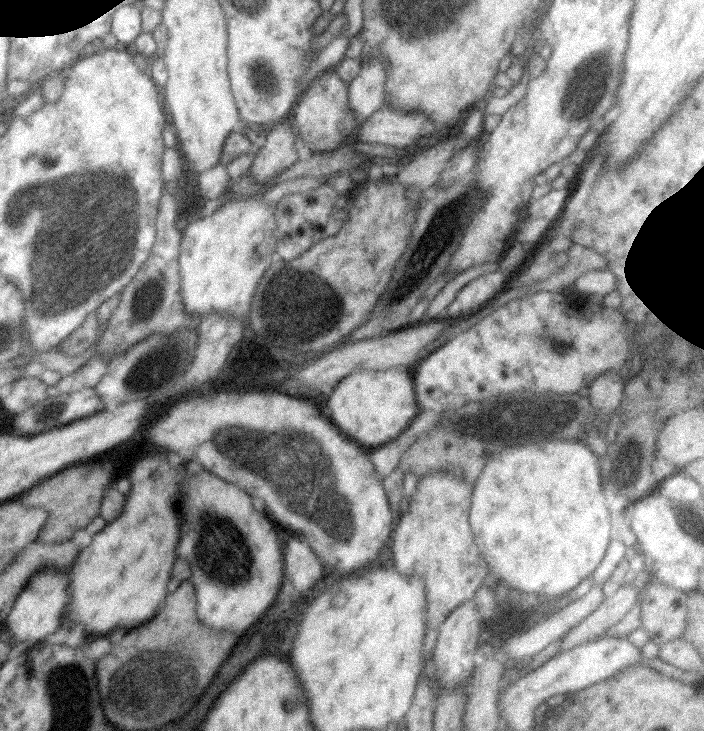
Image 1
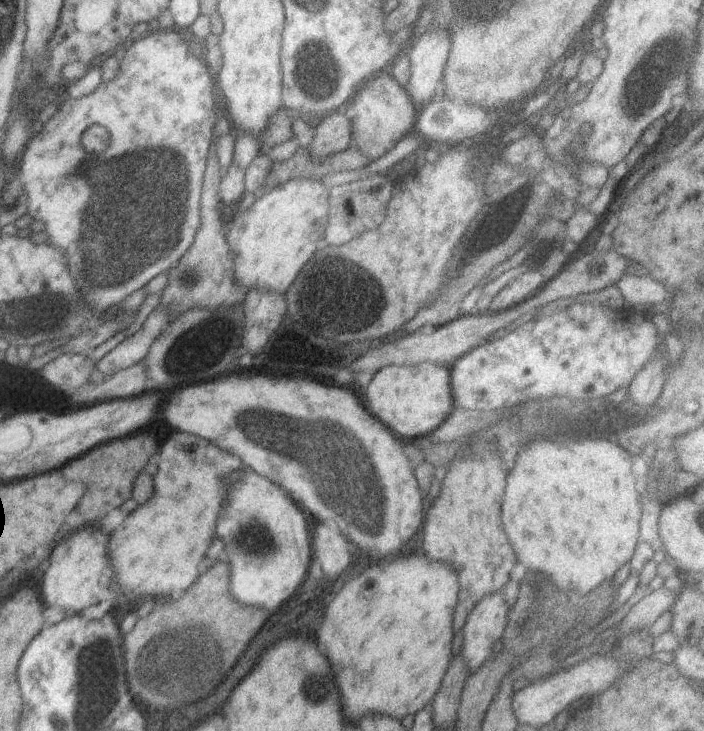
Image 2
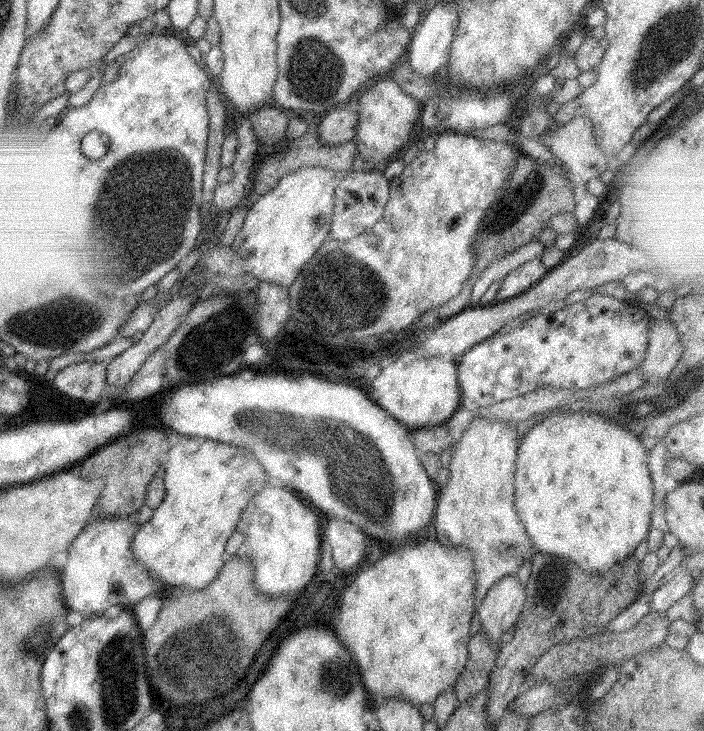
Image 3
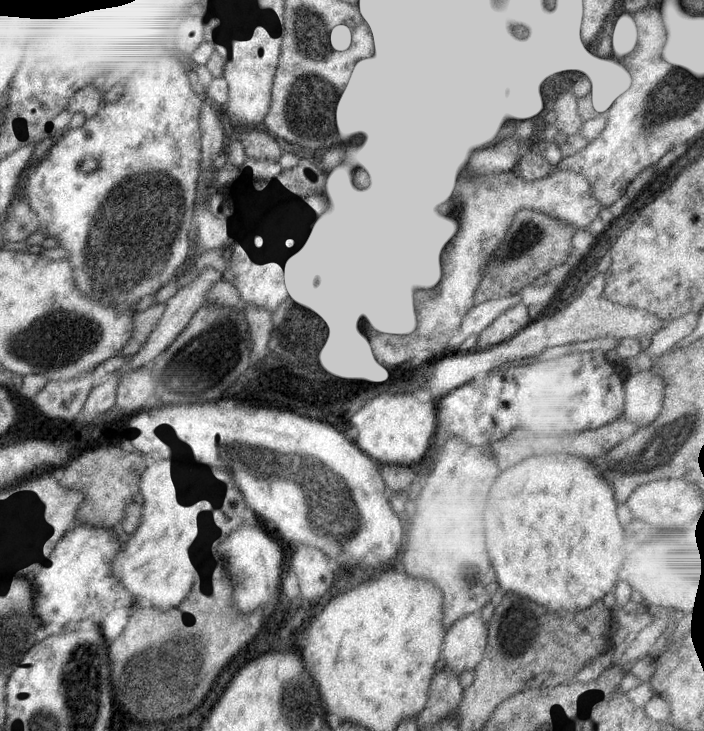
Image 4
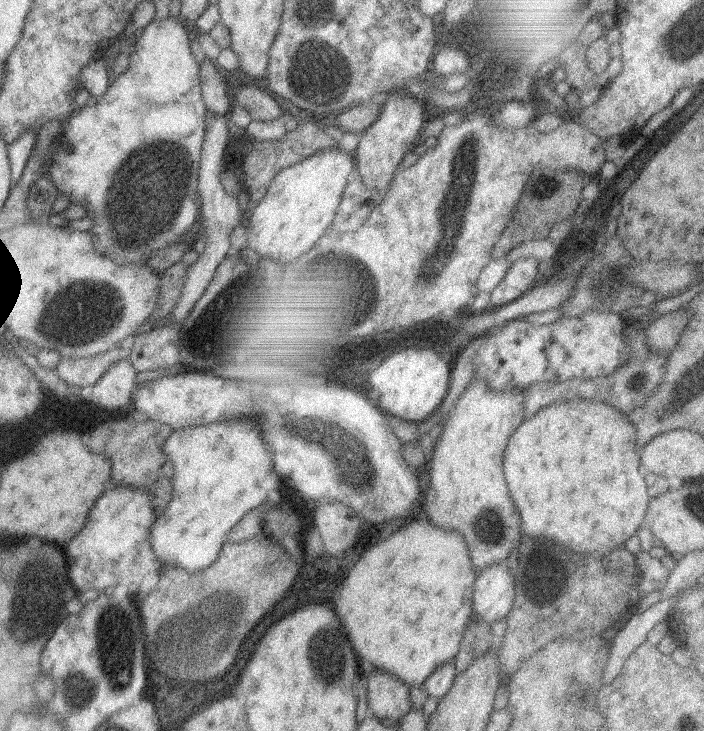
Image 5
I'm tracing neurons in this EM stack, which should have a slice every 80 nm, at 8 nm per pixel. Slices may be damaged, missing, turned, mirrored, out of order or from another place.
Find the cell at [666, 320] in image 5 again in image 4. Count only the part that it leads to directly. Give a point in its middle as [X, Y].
[644, 390]

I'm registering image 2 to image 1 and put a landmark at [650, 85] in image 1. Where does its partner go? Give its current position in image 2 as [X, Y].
[702, 95]

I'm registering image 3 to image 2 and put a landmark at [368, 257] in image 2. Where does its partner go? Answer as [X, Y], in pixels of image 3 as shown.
[371, 255]

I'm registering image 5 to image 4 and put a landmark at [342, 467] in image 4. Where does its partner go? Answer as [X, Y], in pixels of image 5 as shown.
[360, 430]

